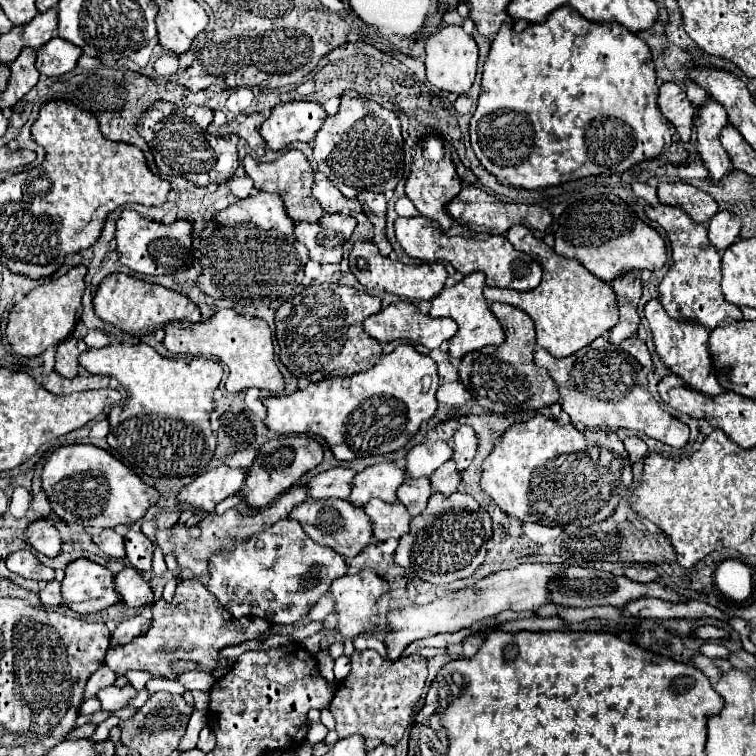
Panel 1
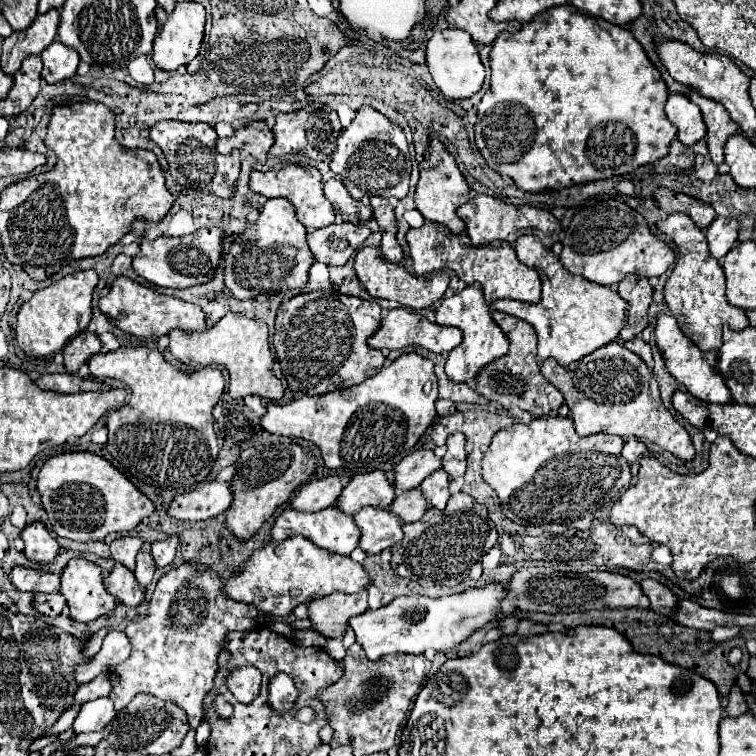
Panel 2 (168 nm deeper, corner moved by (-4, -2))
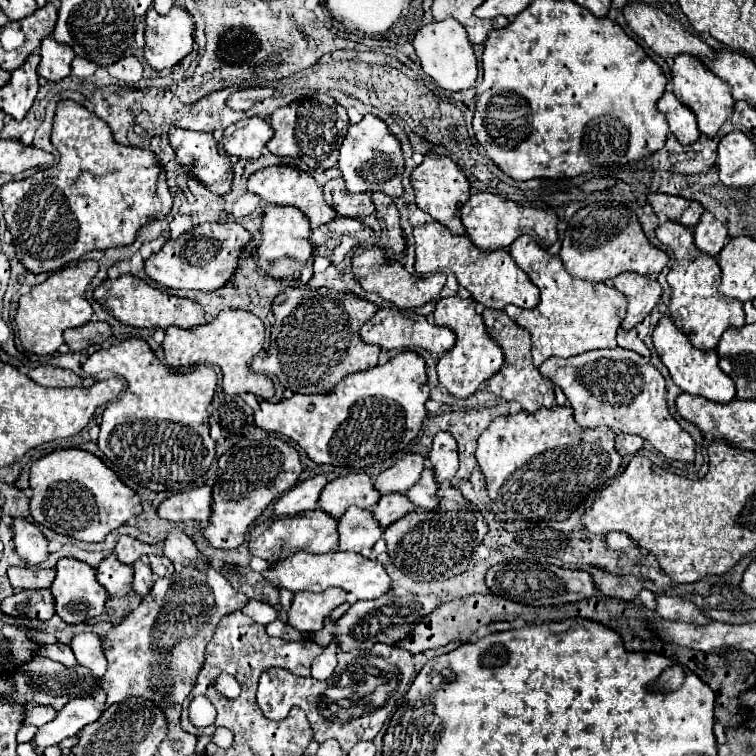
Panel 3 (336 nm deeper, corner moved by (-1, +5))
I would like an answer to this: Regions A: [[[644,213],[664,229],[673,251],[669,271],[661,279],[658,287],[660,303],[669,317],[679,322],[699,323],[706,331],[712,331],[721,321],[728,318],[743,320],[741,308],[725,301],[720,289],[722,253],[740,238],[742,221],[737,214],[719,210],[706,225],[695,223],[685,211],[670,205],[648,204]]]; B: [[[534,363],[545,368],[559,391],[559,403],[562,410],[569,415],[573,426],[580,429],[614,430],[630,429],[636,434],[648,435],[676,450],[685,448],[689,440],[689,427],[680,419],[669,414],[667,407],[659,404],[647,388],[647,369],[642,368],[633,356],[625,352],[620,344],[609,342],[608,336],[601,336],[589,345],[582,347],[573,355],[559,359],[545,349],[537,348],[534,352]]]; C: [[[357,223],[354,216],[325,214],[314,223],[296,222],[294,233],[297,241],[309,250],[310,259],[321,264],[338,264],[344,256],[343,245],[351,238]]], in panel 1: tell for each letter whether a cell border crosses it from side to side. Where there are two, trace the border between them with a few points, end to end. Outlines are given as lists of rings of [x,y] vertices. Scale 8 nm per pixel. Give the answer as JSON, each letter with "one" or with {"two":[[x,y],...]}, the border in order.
{"A":{"two":[[707,225],[708,241],[721,254]]},"B":"one","C":"one"}

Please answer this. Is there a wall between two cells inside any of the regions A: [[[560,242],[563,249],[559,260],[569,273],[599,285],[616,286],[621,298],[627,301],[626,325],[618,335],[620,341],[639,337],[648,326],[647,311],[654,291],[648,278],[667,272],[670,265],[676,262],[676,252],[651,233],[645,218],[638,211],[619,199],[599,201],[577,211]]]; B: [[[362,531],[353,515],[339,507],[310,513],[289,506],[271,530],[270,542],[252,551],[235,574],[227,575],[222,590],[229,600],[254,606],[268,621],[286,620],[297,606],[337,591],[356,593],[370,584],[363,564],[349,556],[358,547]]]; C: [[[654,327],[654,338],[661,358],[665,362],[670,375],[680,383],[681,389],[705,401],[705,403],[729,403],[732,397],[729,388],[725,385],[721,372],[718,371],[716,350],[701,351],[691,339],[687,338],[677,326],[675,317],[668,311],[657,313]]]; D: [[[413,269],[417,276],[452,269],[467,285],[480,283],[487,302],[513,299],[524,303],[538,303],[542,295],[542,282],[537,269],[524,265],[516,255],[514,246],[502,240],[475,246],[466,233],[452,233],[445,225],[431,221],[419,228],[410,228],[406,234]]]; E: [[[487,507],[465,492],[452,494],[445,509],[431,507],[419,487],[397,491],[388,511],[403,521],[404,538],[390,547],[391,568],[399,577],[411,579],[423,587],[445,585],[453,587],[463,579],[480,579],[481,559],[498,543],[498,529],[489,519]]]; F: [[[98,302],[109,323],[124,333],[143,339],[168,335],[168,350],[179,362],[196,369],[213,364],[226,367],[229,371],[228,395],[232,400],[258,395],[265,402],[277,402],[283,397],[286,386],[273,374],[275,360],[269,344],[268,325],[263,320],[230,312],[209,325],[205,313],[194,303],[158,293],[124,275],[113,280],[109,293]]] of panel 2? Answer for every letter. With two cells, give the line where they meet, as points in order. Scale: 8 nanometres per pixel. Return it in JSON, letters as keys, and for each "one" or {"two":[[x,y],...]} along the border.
{"A":{"two":[[647,278],[636,273],[629,273],[615,285]]},"B":{"two":[[271,540],[281,540],[289,535],[300,534],[321,548],[348,556]]},"C":"one","D":"one","E":{"two":[[430,506],[417,520],[404,524]]},"F":{"two":[[209,326],[199,331],[173,328],[168,334]]}}

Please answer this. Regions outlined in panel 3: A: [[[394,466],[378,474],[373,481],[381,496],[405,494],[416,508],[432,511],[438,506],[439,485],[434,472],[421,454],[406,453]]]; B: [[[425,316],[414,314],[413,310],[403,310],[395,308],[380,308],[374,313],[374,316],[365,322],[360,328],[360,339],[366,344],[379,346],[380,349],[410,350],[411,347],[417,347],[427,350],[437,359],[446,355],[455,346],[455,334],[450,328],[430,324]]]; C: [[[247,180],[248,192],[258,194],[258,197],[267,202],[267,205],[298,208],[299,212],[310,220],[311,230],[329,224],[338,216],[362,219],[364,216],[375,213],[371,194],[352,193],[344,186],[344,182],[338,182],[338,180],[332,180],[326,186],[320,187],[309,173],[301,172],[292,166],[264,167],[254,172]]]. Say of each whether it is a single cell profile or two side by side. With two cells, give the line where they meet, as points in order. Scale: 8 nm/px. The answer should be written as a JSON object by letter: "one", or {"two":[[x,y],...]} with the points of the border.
{"A":{"two":[[427,463],[421,470],[417,480],[405,493]]},"B":"one","C":{"two":[[323,187],[324,200],[338,215]]}}

